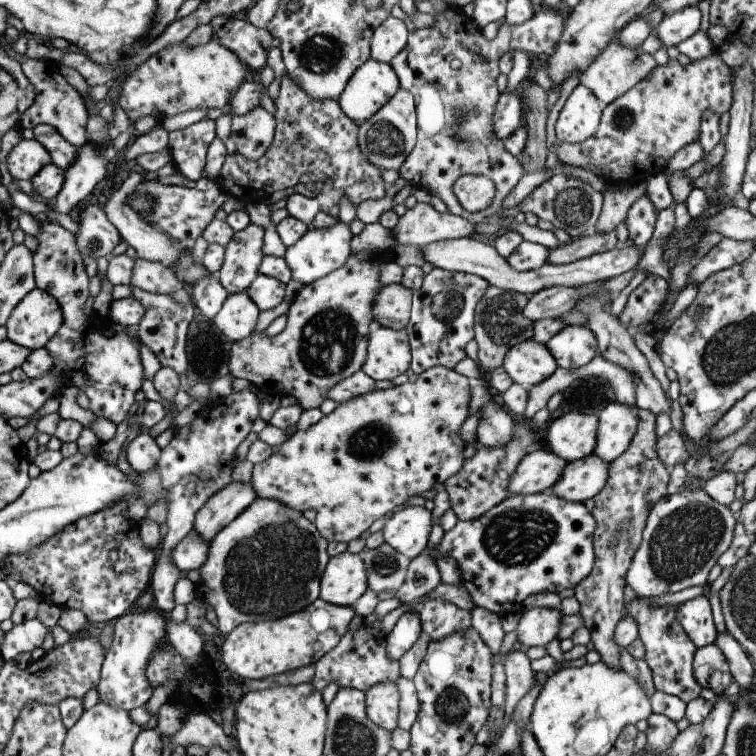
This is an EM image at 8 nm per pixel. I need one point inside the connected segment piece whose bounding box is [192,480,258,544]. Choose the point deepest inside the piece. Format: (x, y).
(221, 508)

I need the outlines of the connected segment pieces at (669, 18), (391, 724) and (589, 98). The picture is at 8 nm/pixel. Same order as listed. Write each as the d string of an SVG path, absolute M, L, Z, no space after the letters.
M686 7L670 15L663 15L654 32L663 43L663 48L677 46L679 42L699 29L701 12L697 7Z
M393 681L375 683L364 691L365 712L369 720L378 727L388 730L388 733L397 727L398 688Z
M580 82L575 86L554 124L557 143L580 143L595 134L602 105L597 97Z

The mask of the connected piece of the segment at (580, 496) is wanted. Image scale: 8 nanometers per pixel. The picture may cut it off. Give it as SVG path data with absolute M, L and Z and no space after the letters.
M591 453L568 462L551 490L558 497L582 503L603 488L607 475L608 462Z

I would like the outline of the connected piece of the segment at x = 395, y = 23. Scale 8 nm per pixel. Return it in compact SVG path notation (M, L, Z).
M389 15L372 32L370 57L377 62L387 64L398 52L403 50L407 35L403 21Z

